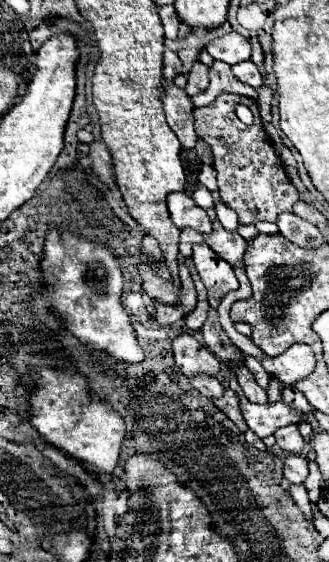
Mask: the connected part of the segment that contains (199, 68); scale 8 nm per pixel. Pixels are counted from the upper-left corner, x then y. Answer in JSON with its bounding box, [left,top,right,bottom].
[185,62,209,96]

